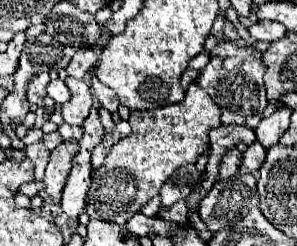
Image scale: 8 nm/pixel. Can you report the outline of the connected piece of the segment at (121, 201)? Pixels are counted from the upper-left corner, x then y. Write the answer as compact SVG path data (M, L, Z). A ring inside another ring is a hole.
M190 83L184 101L160 109L132 111L128 123L132 133L118 141L104 165L92 173L92 185L86 195L86 213L90 217L118 225L126 225L126 219L156 197L174 169L196 163L198 157L208 151L208 131L220 125L220 107L200 85ZM162 163L166 163L166 167Z

